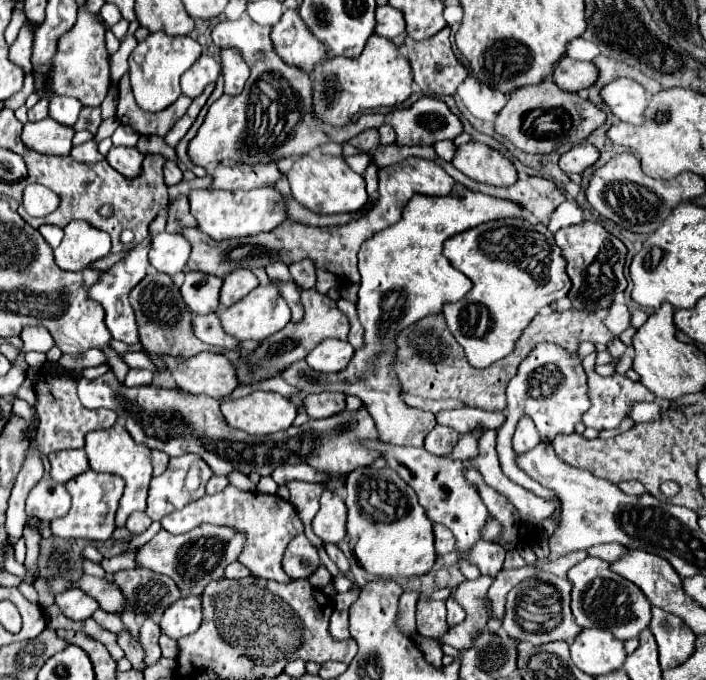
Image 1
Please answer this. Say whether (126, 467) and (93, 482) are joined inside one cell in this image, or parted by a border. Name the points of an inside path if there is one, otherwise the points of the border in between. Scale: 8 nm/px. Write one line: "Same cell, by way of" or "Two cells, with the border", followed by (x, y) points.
Two cells, with the border (90, 468), (101, 473), (120, 475), (125, 480), (124, 493), (116, 514), (116, 528), (118, 530)

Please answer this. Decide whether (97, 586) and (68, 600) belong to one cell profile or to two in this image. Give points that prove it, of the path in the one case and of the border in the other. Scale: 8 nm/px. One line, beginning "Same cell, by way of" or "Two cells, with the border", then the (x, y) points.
Two cells, with the border (68, 588), (80, 589), (81, 591), (84, 591), (85, 595), (89, 595), (91, 599), (94, 599), (94, 602), (98, 603), (98, 608)

